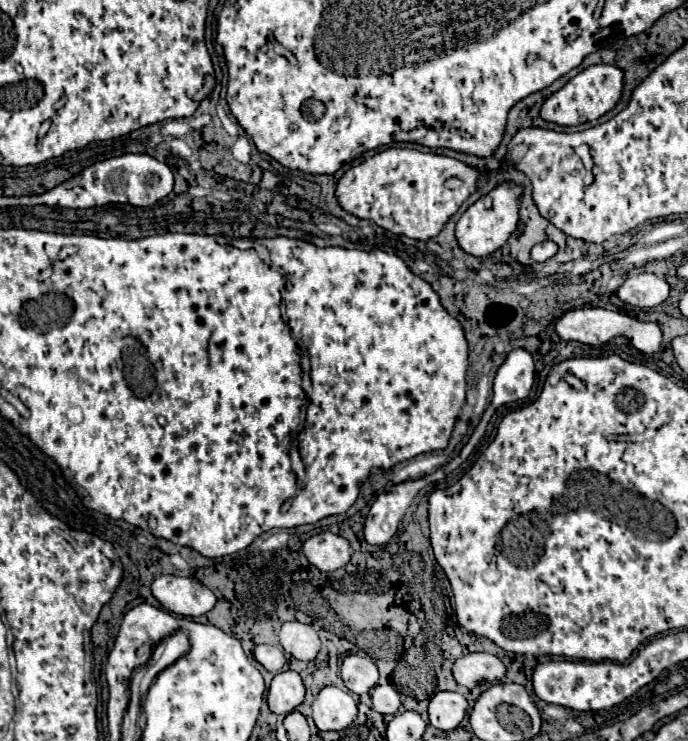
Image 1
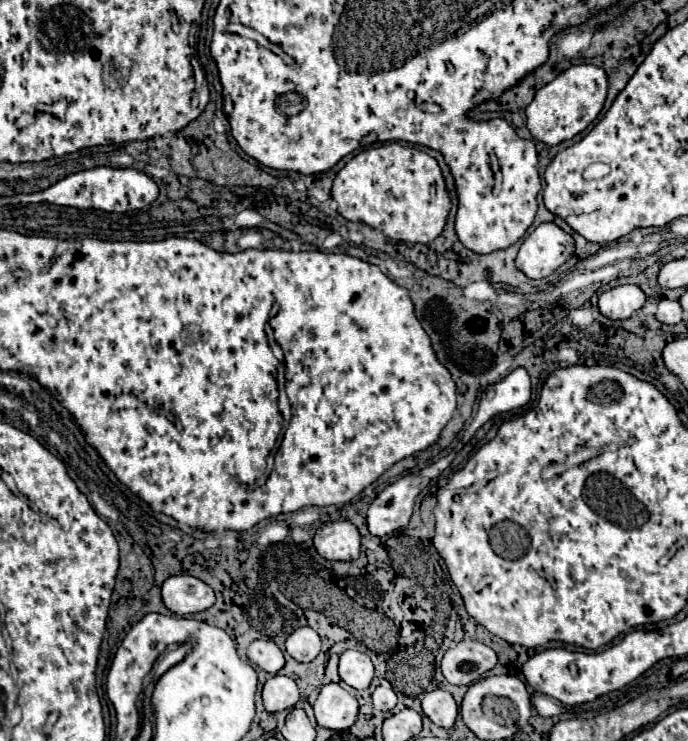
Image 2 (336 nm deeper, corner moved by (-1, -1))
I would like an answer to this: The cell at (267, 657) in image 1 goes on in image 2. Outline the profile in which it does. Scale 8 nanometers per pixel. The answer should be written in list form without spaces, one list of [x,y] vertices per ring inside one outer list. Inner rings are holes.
[[[255,640],[247,650],[247,658],[269,674],[277,674],[285,666],[283,652],[271,640]]]

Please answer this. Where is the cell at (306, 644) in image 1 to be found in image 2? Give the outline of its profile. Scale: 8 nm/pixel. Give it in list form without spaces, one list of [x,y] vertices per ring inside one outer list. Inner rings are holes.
[[[303,626],[287,636],[285,648],[297,662],[311,662],[321,650],[321,638],[313,628]]]

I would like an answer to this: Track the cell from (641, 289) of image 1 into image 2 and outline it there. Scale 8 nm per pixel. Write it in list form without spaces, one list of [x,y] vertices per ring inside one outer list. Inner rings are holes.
[[[625,284],[599,296],[599,310],[611,320],[625,320],[645,304],[645,292],[639,286]]]

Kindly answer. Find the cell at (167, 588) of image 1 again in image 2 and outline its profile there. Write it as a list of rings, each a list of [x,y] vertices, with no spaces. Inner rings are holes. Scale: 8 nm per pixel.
[[[171,576],[161,586],[163,604],[179,614],[195,614],[201,610],[207,610],[215,604],[213,590],[193,576]]]

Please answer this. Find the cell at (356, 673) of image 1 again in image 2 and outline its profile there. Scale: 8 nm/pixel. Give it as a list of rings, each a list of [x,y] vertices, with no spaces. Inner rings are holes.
[[[345,650],[339,660],[339,676],[355,690],[367,690],[373,680],[373,662],[359,650]]]

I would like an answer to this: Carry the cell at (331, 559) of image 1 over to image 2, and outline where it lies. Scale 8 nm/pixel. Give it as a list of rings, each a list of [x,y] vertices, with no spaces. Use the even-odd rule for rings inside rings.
[[[325,522],[321,528],[315,532],[315,550],[319,556],[325,560],[355,560],[359,558],[359,546],[361,546],[361,536],[357,528],[347,522]]]

